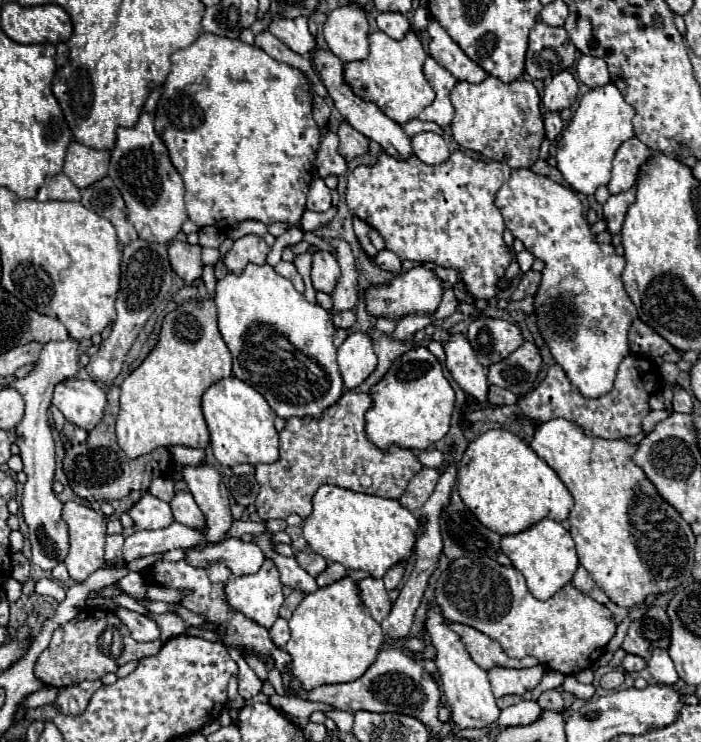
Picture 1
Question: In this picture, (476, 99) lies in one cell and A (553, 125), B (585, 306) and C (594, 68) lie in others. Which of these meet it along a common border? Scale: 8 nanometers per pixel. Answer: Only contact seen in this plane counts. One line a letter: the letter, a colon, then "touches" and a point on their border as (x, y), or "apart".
A: touches (543, 124)
B: touches (521, 168)
C: apart

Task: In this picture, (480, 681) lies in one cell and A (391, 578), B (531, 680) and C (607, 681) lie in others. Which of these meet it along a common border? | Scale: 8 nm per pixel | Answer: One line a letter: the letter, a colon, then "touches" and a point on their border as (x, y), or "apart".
A: apart
B: touches (490, 685)
C: apart

